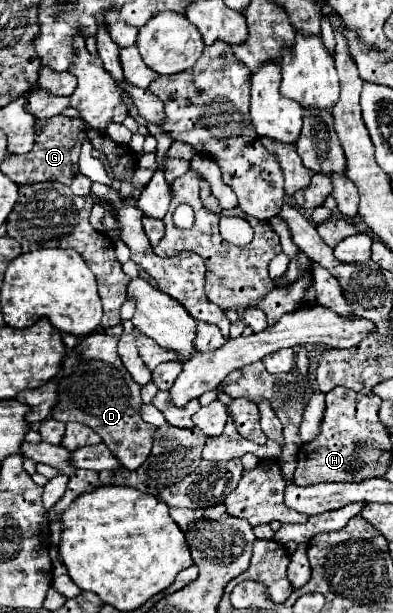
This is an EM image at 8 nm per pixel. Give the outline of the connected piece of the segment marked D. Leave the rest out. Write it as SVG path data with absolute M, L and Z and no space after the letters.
M104 331L86 335L74 349L64 355L64 367L58 385L58 405L52 409L52 417L62 423L82 423L94 429L110 451L120 459L126 469L138 469L152 451L154 425L146 423L140 415L142 399L140 385L124 369L116 353L118 337Z

